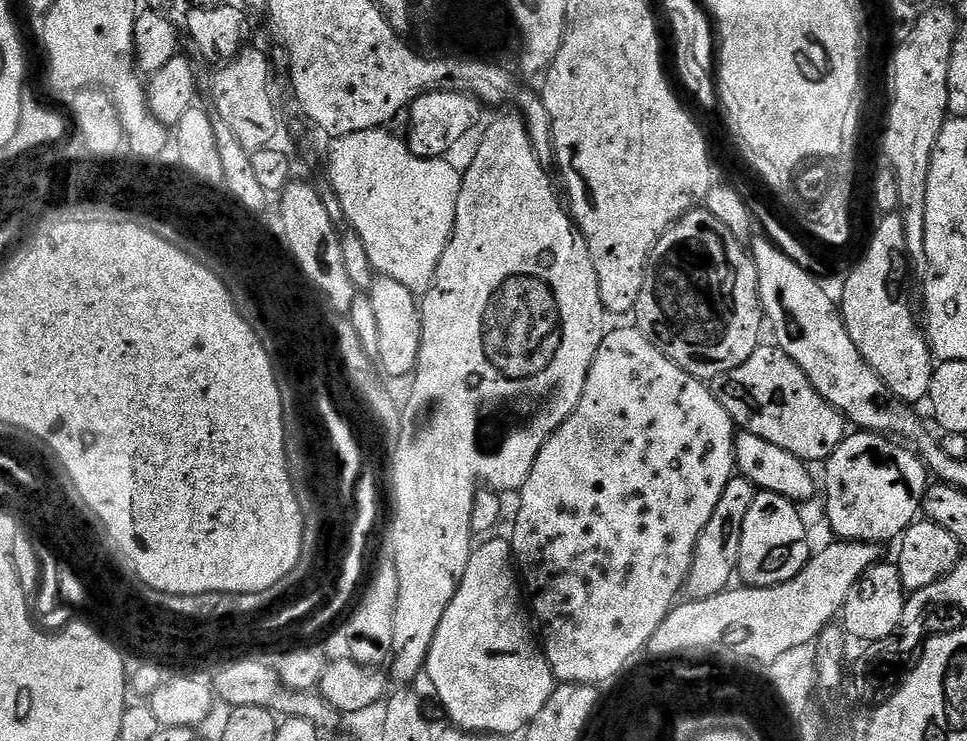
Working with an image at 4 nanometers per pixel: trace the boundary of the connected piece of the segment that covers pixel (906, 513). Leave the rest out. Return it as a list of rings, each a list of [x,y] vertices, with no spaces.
[[[856,430],[846,435],[822,469],[824,469],[822,496],[827,501],[833,534],[841,541],[885,542],[884,540],[892,539],[895,541],[903,536],[909,526],[916,523],[922,512],[924,493],[930,487],[930,473],[925,468],[923,460],[911,447],[887,436],[878,436],[874,432],[863,430]]]

